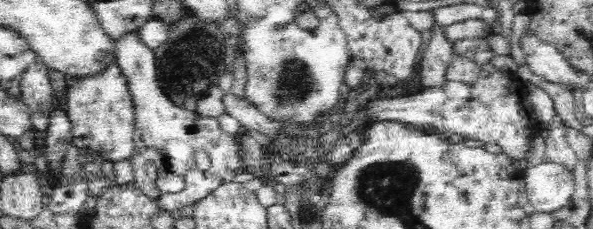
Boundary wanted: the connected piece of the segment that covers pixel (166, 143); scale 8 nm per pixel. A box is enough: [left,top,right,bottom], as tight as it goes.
[116,30,242,212]

